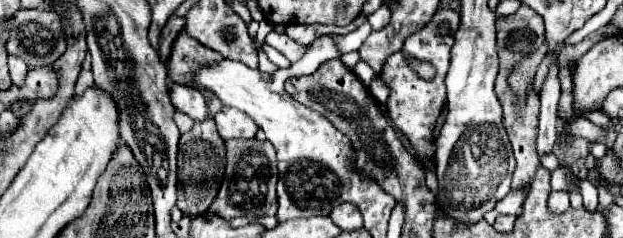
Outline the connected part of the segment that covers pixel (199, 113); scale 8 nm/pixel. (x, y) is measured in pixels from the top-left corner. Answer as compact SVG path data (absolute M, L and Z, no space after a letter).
M172 84L172 92L170 92L172 104L176 110L186 112L190 118L202 122L208 118L208 108L206 108L206 98L196 92L194 88L182 86L182 84Z

